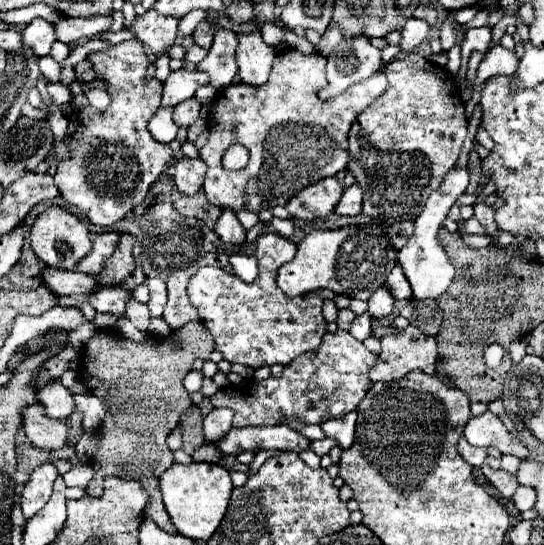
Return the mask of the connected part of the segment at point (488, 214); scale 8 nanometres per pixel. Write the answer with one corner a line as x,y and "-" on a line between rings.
478,200
478,202
474,204
474,210
476,210
474,216
480,220
480,224
484,224
484,226
488,228
490,236
496,236
498,226
496,226
496,222
494,222
494,208
488,206
484,200

